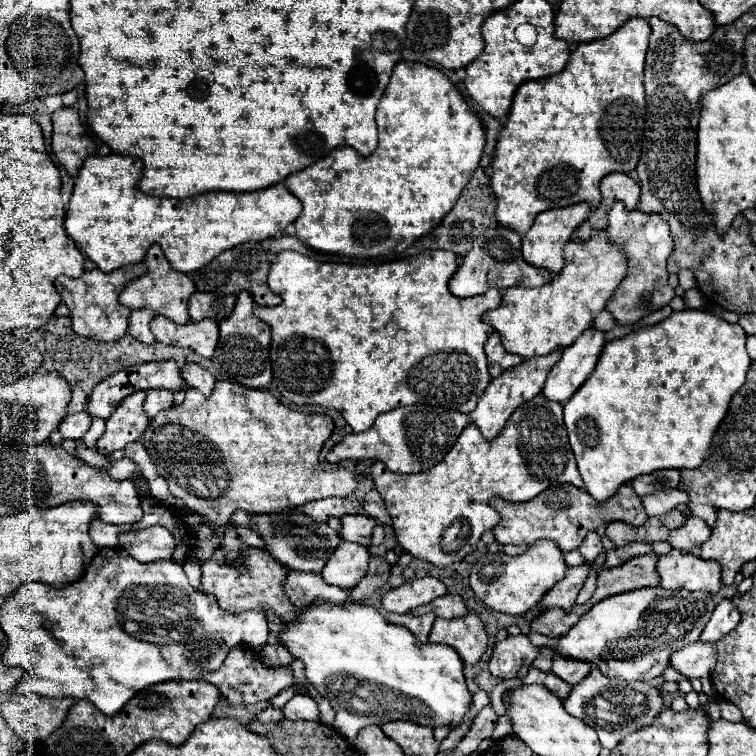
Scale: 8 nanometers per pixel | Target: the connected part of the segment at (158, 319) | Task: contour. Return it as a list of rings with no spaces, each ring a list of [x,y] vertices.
[[[155,316],[151,320],[151,332],[157,338],[157,342],[191,348],[205,358],[213,356],[217,340],[219,340],[219,326],[211,318],[201,320],[201,322],[175,324],[173,320],[165,316]]]

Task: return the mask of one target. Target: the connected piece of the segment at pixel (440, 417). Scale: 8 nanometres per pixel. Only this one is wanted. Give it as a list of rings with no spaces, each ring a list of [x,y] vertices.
[[[403,406],[395,408],[391,412],[385,412],[377,416],[375,424],[361,432],[361,434],[349,434],[345,436],[335,448],[327,454],[329,462],[341,462],[341,460],[381,460],[391,472],[397,474],[411,474],[411,472],[423,472],[437,462],[443,460],[443,456],[451,450],[461,430],[469,424],[469,416],[453,410],[445,410],[437,414],[431,408],[421,406]]]

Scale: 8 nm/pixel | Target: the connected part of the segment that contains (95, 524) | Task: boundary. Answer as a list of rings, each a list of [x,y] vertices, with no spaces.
[[[95,518],[91,522],[91,528],[89,528],[89,536],[99,548],[117,548],[119,534],[123,534],[123,532],[127,532],[127,528],[123,528],[123,526],[109,526],[109,524],[101,522],[99,518]]]

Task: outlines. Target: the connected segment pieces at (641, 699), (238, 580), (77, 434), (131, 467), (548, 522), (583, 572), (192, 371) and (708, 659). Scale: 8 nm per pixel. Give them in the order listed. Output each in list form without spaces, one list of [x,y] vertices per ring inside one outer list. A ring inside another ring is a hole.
[[[593,668],[589,676],[585,676],[579,684],[573,686],[569,698],[565,700],[565,710],[575,716],[585,720],[595,732],[599,734],[601,746],[607,750],[615,750],[617,744],[633,734],[637,728],[643,728],[647,724],[653,724],[653,720],[661,714],[665,706],[665,694],[641,680],[635,682],[621,682],[607,678],[599,668]]]
[[[235,524],[227,526],[221,546],[217,546],[213,556],[201,564],[201,570],[201,590],[213,594],[223,610],[231,614],[239,614],[243,610],[271,610],[281,618],[281,622],[295,618],[295,606],[285,594],[285,570],[281,570],[279,562],[273,560],[269,552],[245,546],[235,530]]]
[[[77,412],[77,414],[67,414],[59,426],[63,438],[71,438],[71,440],[81,440],[85,436],[85,432],[91,426],[93,416],[89,416],[89,412]]]
[[[123,458],[119,462],[113,462],[107,472],[115,480],[127,480],[127,478],[133,478],[133,474],[139,474],[139,468],[129,458]]]
[[[571,484],[551,486],[527,502],[505,502],[499,496],[495,496],[493,500],[489,500],[489,504],[501,514],[501,522],[493,528],[495,540],[499,544],[531,546],[537,540],[553,540],[553,542],[557,542],[557,546],[563,552],[579,548],[589,530],[597,530],[599,526],[605,526],[613,520],[621,520],[631,526],[641,526],[647,520],[643,504],[631,486],[629,486],[629,490],[623,486],[621,492],[613,500],[603,502],[603,504],[595,502],[585,490],[571,486]],[[621,496],[625,496],[625,506],[623,506]]]
[[[583,564],[579,568],[569,568],[565,578],[561,582],[557,582],[549,592],[545,592],[545,596],[541,598],[539,606],[541,608],[559,606],[563,610],[569,610],[575,604],[575,598],[577,598],[581,586],[583,586],[587,574],[589,574],[587,564]]]
[[[189,362],[189,364],[185,364],[181,368],[181,376],[183,376],[183,380],[185,380],[187,386],[201,390],[203,396],[211,396],[213,386],[215,386],[215,376],[209,370],[201,368],[199,364]]]
[[[699,640],[671,654],[671,666],[687,678],[705,678],[713,672],[717,660],[715,644],[701,644]]]

